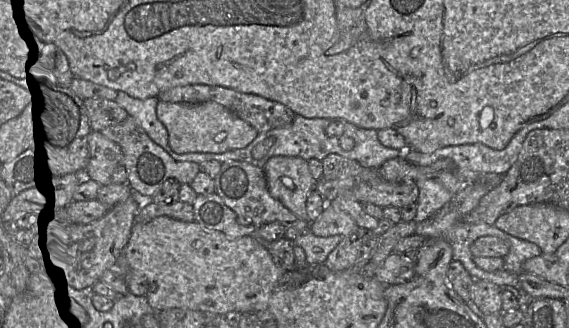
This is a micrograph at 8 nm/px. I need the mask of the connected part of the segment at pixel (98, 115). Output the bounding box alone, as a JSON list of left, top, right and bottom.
[85,97,129,131]

